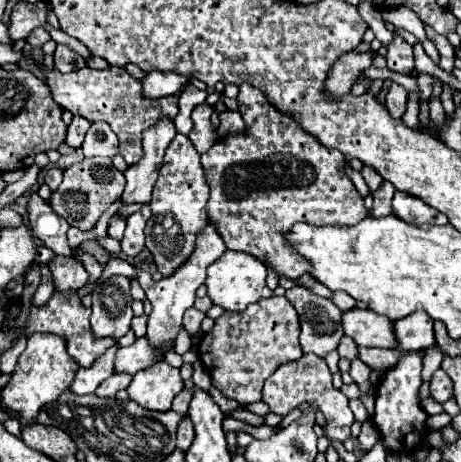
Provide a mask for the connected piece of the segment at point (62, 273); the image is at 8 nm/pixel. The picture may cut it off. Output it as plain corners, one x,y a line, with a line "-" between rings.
57,255
47,263
47,267
53,275
55,291
59,293
75,293
89,281
89,273
77,257

